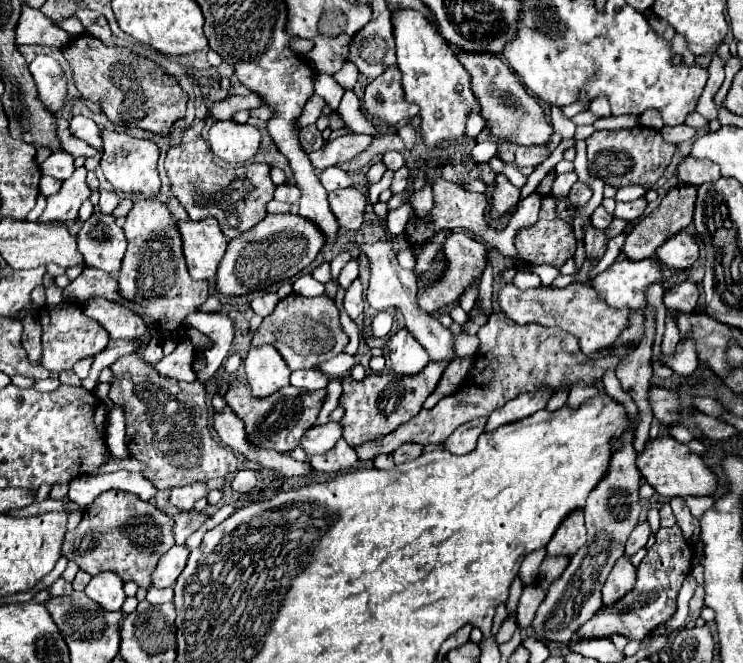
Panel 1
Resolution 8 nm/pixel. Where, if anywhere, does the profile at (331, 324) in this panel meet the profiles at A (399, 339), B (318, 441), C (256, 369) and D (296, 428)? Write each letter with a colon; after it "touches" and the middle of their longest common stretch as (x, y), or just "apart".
A: apart
B: apart
C: touches (277, 351)
D: apart

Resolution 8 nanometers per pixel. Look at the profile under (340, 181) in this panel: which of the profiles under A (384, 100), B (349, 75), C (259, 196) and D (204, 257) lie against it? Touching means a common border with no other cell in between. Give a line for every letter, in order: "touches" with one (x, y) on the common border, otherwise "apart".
A: apart
B: apart
C: apart
D: apart

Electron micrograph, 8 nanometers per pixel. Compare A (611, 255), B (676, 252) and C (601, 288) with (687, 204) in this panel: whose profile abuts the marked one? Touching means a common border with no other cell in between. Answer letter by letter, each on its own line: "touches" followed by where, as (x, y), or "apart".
A: touches (623, 245)
B: touches (668, 239)
C: touches (637, 259)

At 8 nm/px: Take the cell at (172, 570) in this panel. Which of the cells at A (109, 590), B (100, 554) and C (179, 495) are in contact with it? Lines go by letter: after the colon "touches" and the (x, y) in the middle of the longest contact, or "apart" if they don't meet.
A: apart
B: touches (158, 561)
C: apart

